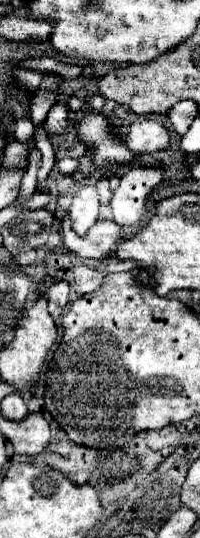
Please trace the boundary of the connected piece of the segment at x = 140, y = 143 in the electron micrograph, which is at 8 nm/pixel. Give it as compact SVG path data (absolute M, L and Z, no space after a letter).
M145 119L131 123L127 133L127 147L135 153L157 153L169 149L171 135L169 129L157 119Z

